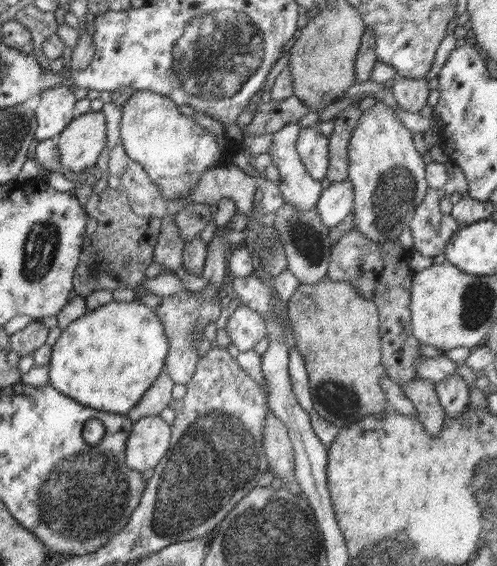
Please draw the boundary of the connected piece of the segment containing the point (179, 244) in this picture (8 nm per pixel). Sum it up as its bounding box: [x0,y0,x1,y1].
[154,219,187,278]

